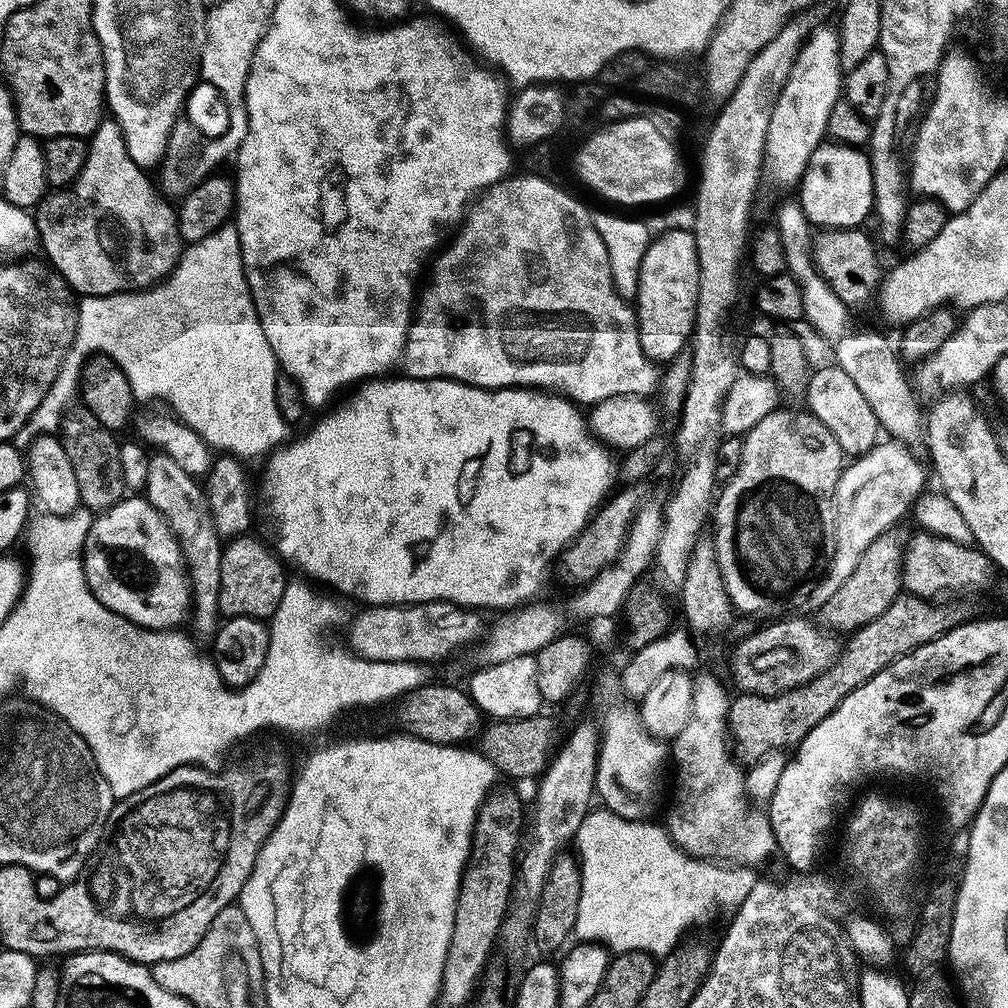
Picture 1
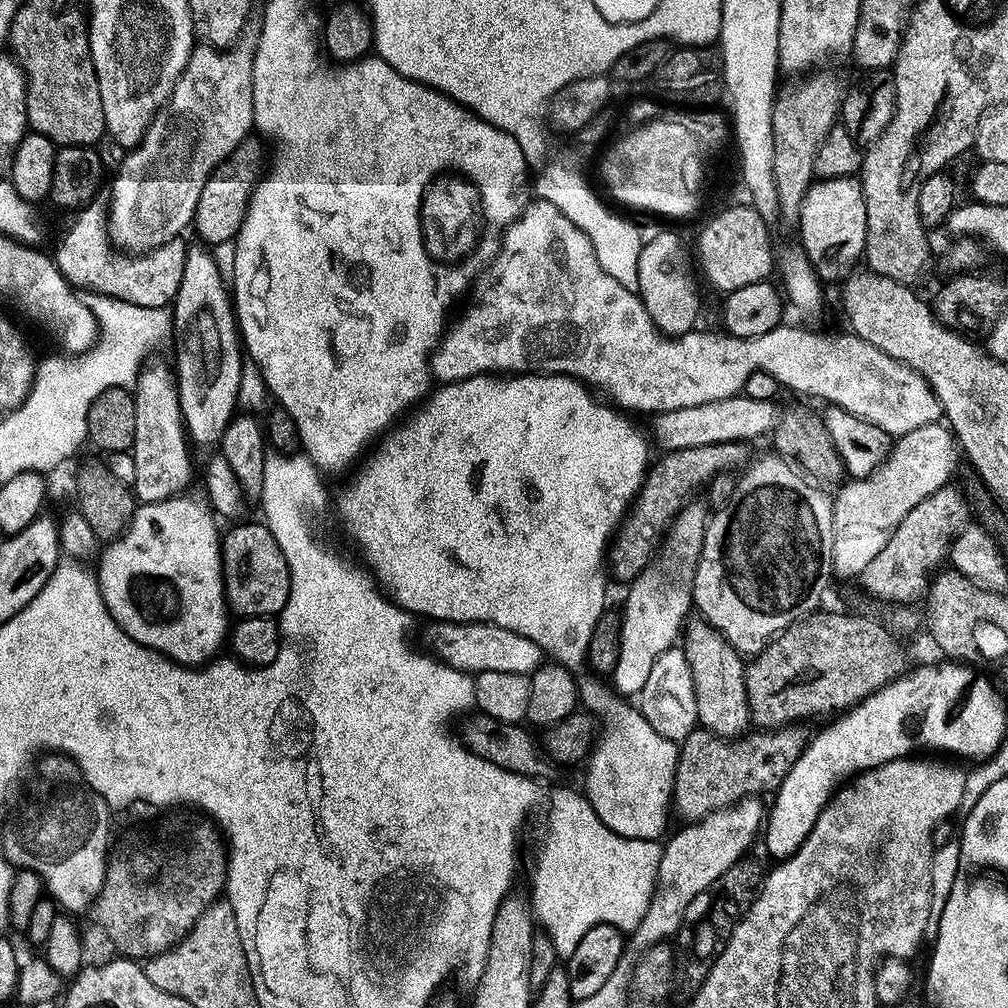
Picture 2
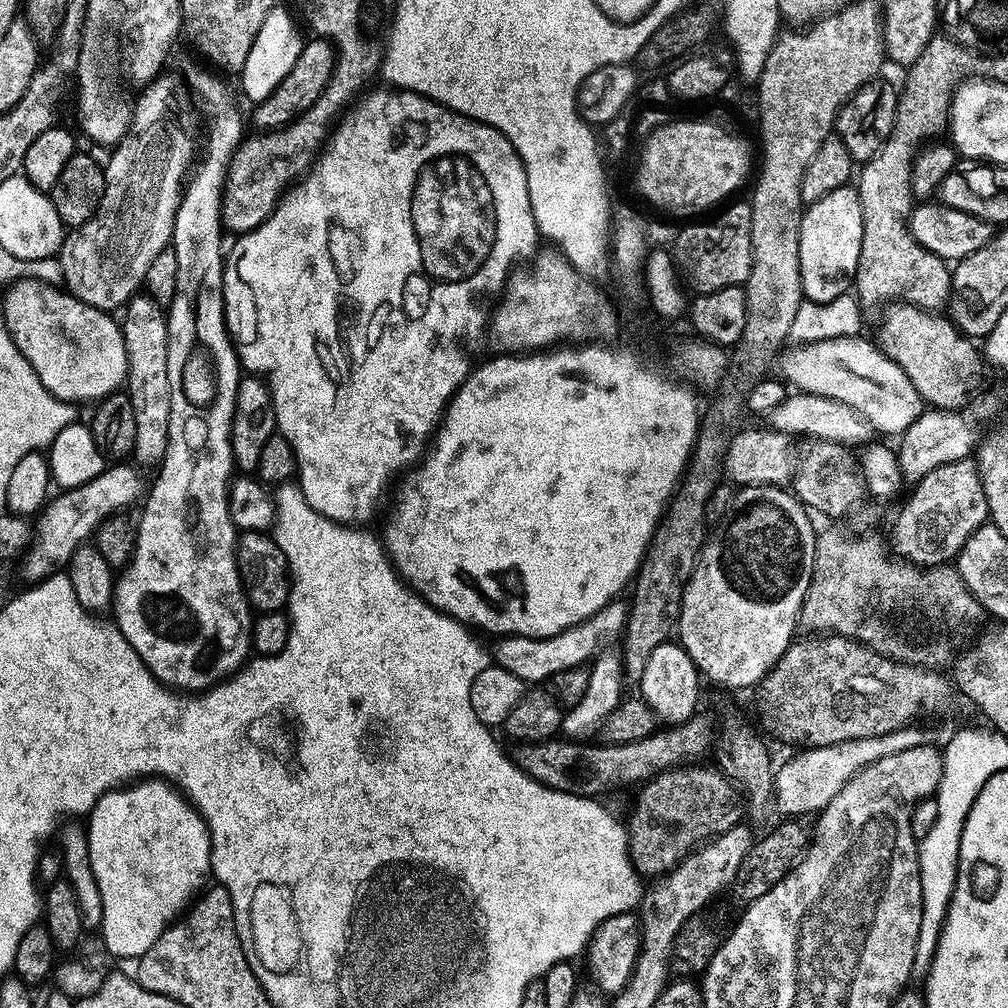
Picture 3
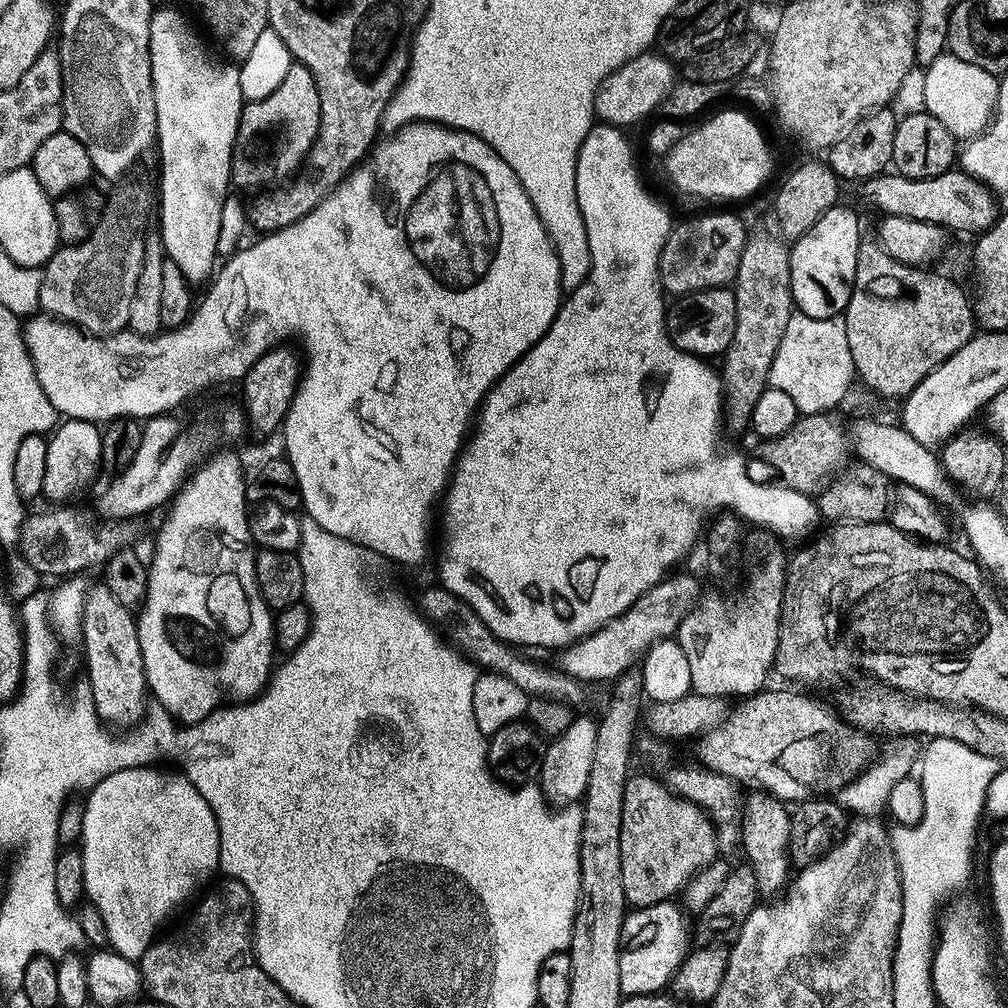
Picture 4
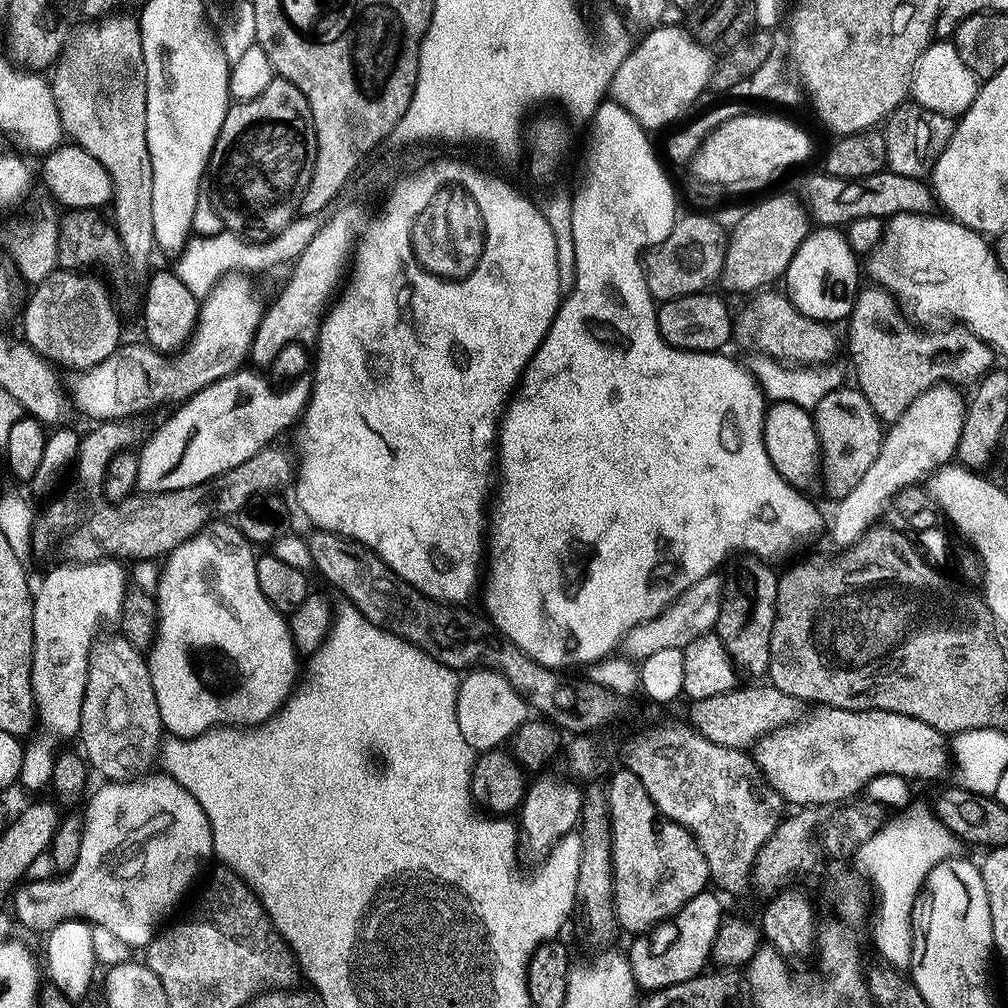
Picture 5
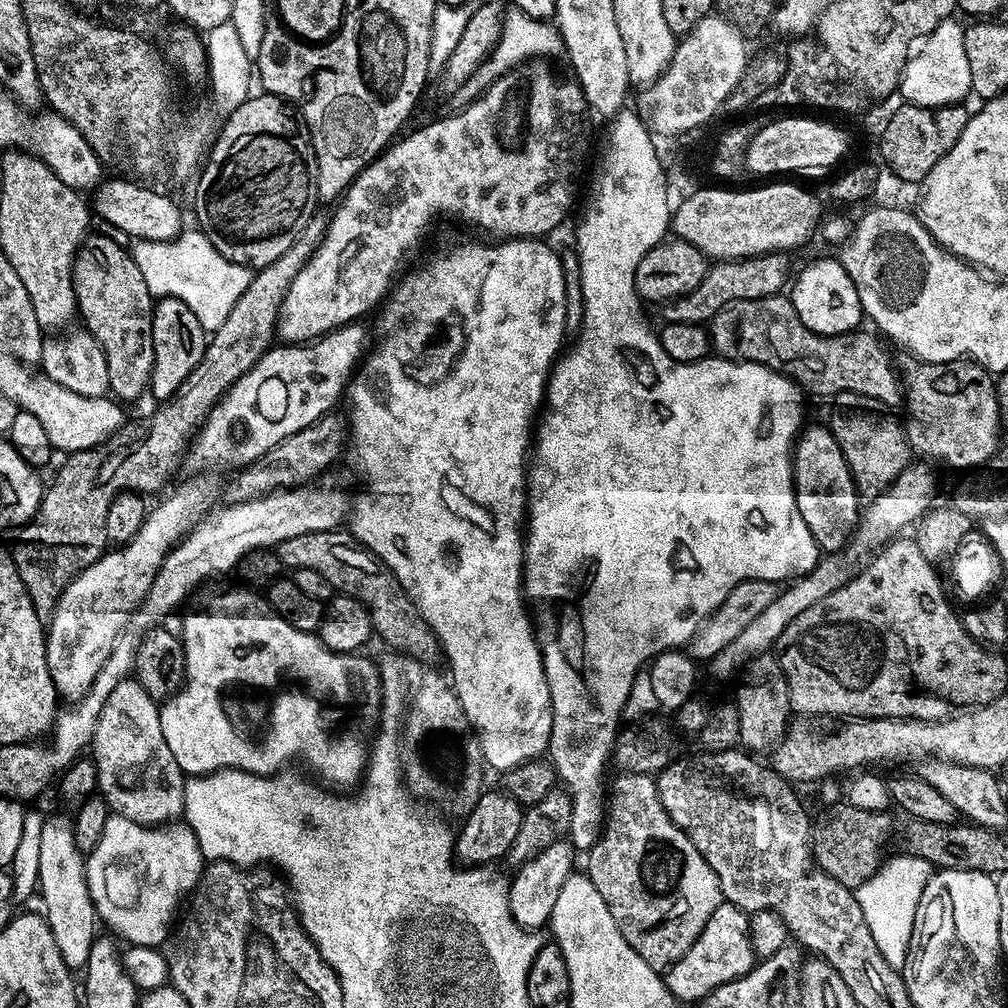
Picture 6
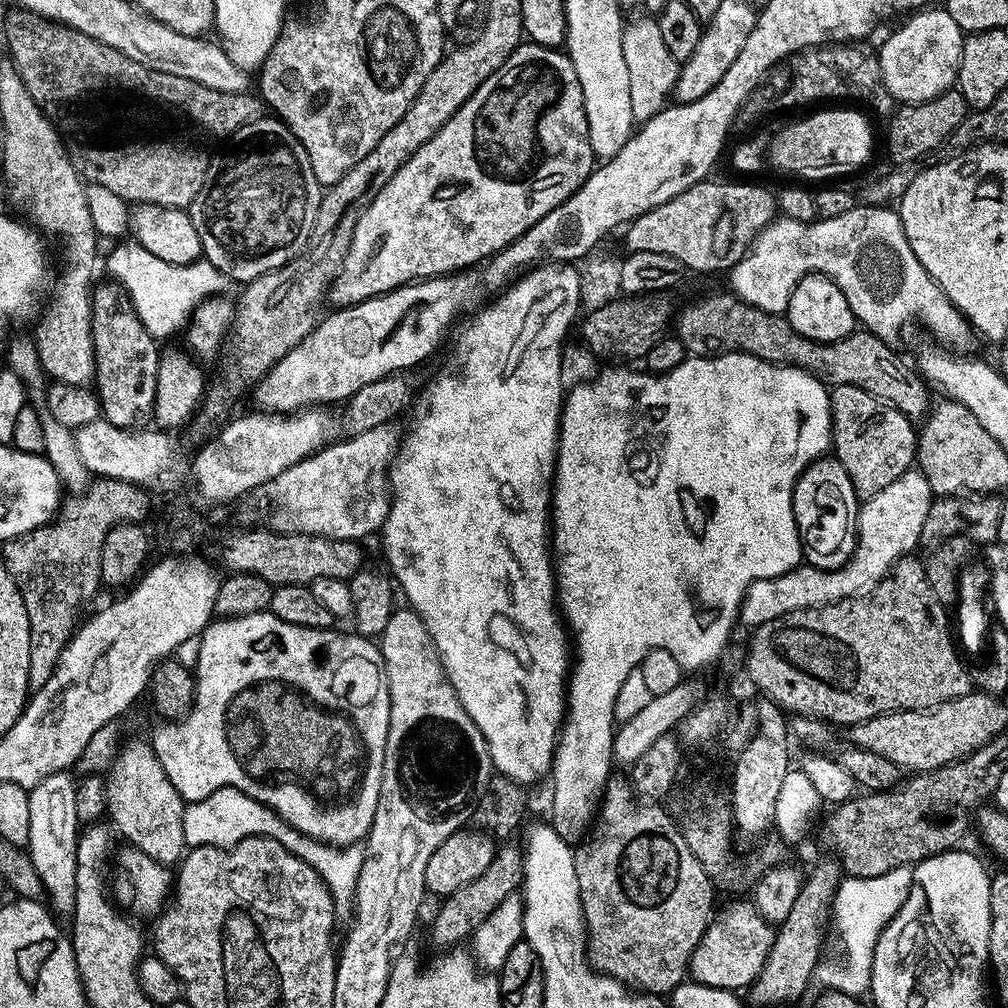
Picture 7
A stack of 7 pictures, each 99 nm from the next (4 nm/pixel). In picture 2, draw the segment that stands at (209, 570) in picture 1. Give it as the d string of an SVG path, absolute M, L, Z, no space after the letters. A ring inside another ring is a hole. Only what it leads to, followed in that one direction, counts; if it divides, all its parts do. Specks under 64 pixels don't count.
M149 361L137 376L133 395L136 429L130 449L134 458L132 489L139 503L168 500L185 491L190 480L188 436L183 426L178 387L171 367Z

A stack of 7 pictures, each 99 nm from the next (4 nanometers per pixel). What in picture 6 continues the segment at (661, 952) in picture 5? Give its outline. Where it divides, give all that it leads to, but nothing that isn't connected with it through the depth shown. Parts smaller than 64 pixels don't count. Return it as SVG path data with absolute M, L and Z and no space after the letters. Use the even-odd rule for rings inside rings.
M722 902L686 950L682 958L667 965L663 981L677 1001L700 1000L711 997L715 988L746 975L754 965L754 947L749 939L749 917L741 908Z

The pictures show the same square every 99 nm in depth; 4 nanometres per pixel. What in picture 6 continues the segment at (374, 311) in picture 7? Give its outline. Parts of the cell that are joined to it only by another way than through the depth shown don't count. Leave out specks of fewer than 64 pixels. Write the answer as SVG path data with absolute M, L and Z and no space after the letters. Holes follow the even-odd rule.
M360 322L344 324L332 329L325 336L317 336L307 344L284 344L269 348L249 372L242 374L242 378L238 378L234 386L230 386L228 393L214 405L210 415L200 425L200 431L196 433L186 453L186 468L188 464L189 473L200 474L205 470L212 470L208 468L215 464L248 466L272 448L278 447L286 438L305 430L333 411L339 405L336 403L339 402L340 395L343 392L345 395L365 355L364 343L368 340L368 332L362 325Z

